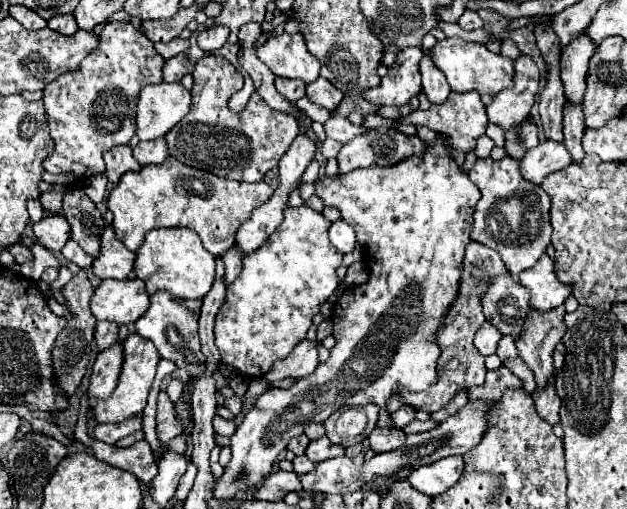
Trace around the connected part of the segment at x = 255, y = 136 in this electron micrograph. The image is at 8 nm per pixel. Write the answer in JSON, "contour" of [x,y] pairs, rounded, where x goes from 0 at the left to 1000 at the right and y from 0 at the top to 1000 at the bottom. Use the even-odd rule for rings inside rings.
{"contour":[[[332,106],[313,122],[306,173],[306,208],[297,232],[290,232],[278,255],[262,271],[268,279],[271,306],[284,318],[322,334],[335,334],[348,346],[383,354],[383,358],[415,358],[421,342],[443,326],[447,310],[456,303],[469,271],[475,267],[475,240],[463,224],[434,216],[411,181],[405,181],[383,224],[364,212],[364,196],[389,165],[386,145],[354,110]]]}

